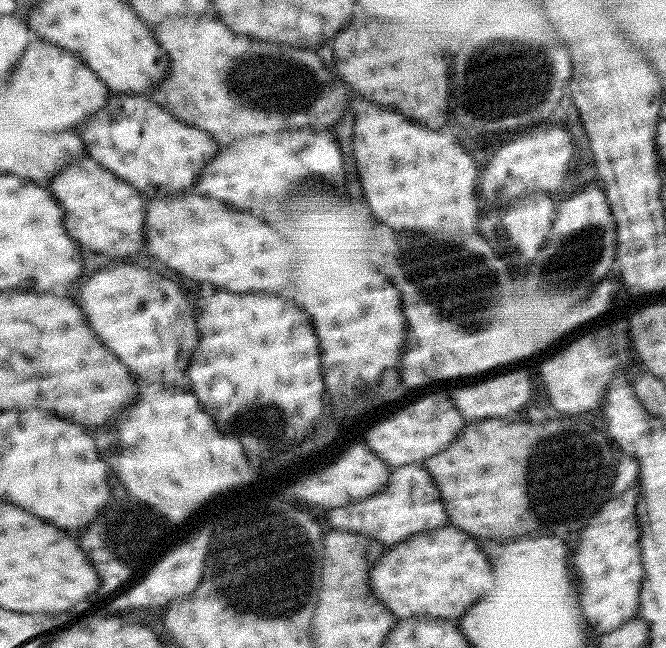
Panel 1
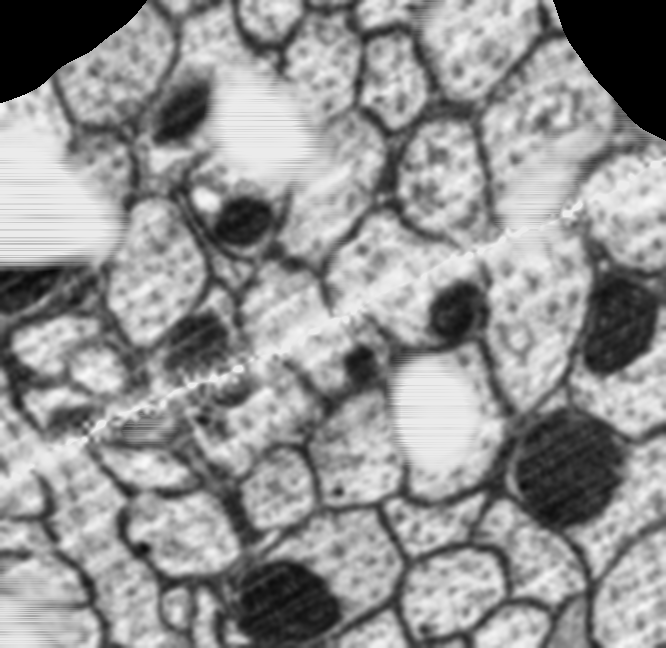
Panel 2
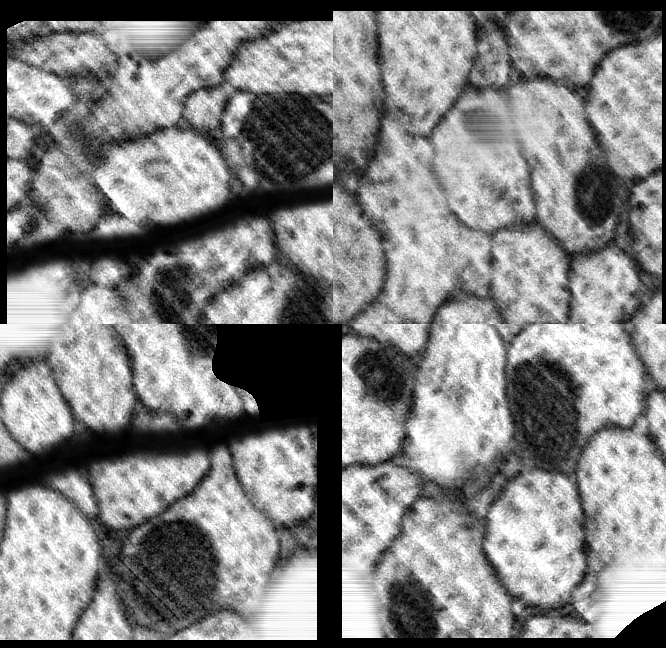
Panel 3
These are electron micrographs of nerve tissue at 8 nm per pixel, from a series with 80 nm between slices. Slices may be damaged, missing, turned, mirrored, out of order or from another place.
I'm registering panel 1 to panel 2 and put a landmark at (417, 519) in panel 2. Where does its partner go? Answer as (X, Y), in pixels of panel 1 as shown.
(415, 499)

